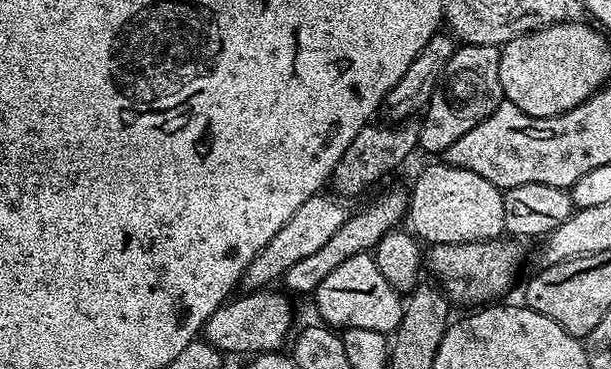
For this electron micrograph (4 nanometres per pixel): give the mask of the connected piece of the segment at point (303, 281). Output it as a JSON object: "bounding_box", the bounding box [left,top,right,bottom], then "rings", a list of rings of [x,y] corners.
{"bounding_box":[281,187,409,296],"rings":[[[406,187],[391,188],[388,192],[381,193],[376,200],[369,201],[360,212],[352,211],[341,226],[341,230],[337,230],[337,234],[333,234],[333,238],[329,238],[329,242],[325,242],[321,250],[309,254],[309,258],[301,258],[301,262],[285,270],[285,274],[281,277],[281,284],[284,284],[282,287],[288,293],[296,292],[299,296],[305,295],[306,292],[307,295],[314,293],[319,283],[329,278],[329,274],[333,274],[333,270],[337,270],[341,262],[346,262],[348,258],[353,258],[362,252],[370,253],[377,246],[377,242],[385,238],[385,234],[389,234],[392,228],[400,227],[407,215],[408,199],[409,192]]]}

